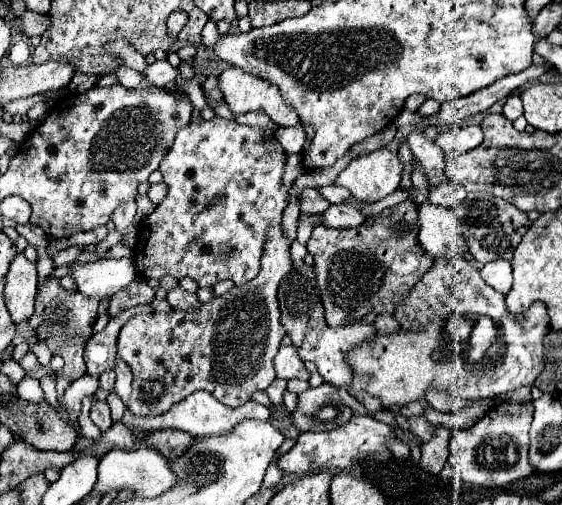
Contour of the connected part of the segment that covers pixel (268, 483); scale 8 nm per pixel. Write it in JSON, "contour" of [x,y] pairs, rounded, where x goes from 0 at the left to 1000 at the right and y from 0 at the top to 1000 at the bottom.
{"contour":[[[493,893],[493,897],[489,897],[489,905],[486,905],[486,913],[482,913],[479,929],[475,929],[475,941],[472,941],[468,964],[486,964],[486,960],[493,960],[493,956],[500,952],[504,933],[493,925],[493,913],[496,913],[496,905],[500,905],[500,901],[504,901],[504,893]]]}

